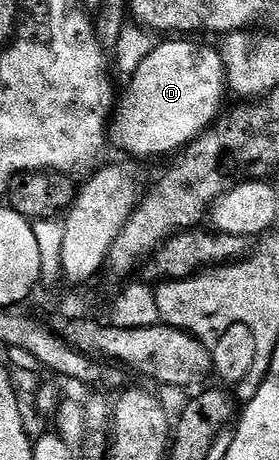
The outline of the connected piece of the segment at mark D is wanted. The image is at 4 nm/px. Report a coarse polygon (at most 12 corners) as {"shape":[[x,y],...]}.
{"shape":[[161,40],[127,82],[111,144],[191,145],[225,108],[219,48]]}

